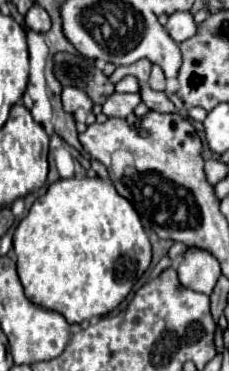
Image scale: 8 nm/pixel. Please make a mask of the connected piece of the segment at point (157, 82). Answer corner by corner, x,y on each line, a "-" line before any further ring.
156,64
152,66
152,72
150,72
150,78
148,78
148,86
152,90
164,90
164,84
166,84
166,78
164,78
164,72
162,68
158,68

